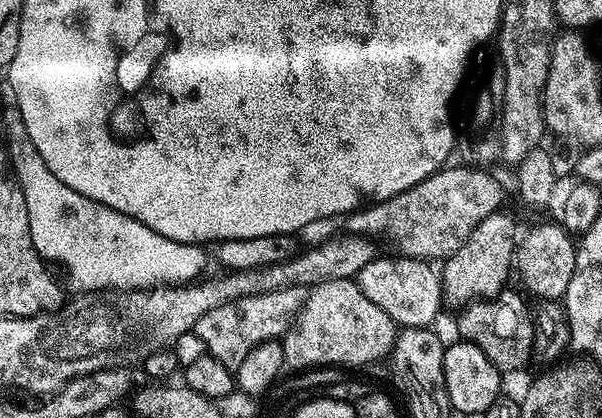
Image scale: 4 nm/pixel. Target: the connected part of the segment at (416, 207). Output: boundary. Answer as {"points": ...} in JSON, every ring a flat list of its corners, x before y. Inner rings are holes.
{"points":[[455,164,438,169,421,183,387,201,376,201,350,214,346,218,346,232,360,235,388,233,402,256,432,263,446,258,449,251,459,249,461,243,469,239,481,219,489,219,489,215,500,212,502,205,499,204,503,201,503,189,498,179,490,177,486,168]]}

